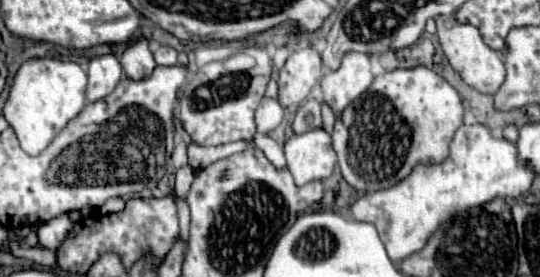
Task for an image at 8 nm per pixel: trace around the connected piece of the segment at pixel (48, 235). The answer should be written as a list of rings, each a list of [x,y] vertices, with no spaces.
[[[64,212],[64,214],[60,214],[48,222],[42,222],[36,230],[40,246],[56,250],[62,244],[62,240],[66,238],[66,234],[72,230],[74,218],[82,218],[80,212]]]

